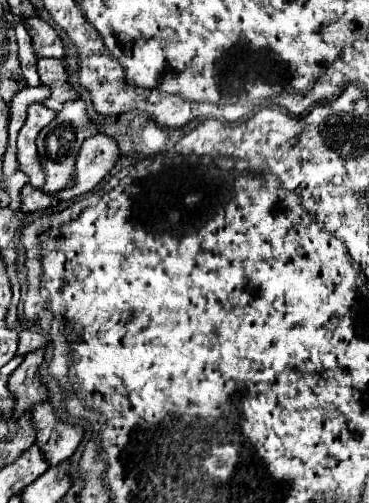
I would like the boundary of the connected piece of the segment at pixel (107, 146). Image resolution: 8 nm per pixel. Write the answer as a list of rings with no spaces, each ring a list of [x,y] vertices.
[[[91,136],[81,144],[81,150],[75,158],[75,172],[73,172],[73,184],[69,188],[63,188],[55,192],[53,196],[59,200],[71,200],[75,196],[81,196],[95,188],[105,174],[113,168],[115,160],[119,156],[117,144],[103,136]]]

